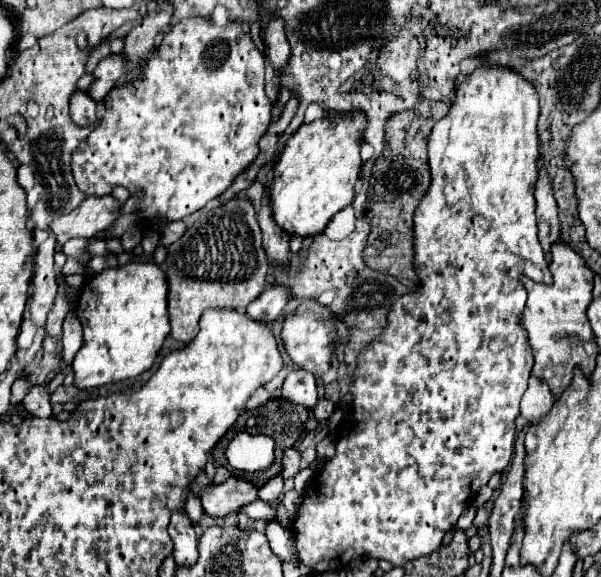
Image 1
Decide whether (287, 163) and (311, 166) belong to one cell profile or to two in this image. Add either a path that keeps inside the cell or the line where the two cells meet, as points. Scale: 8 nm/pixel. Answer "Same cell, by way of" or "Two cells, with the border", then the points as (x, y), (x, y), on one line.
Same cell, by way of (299, 163)

